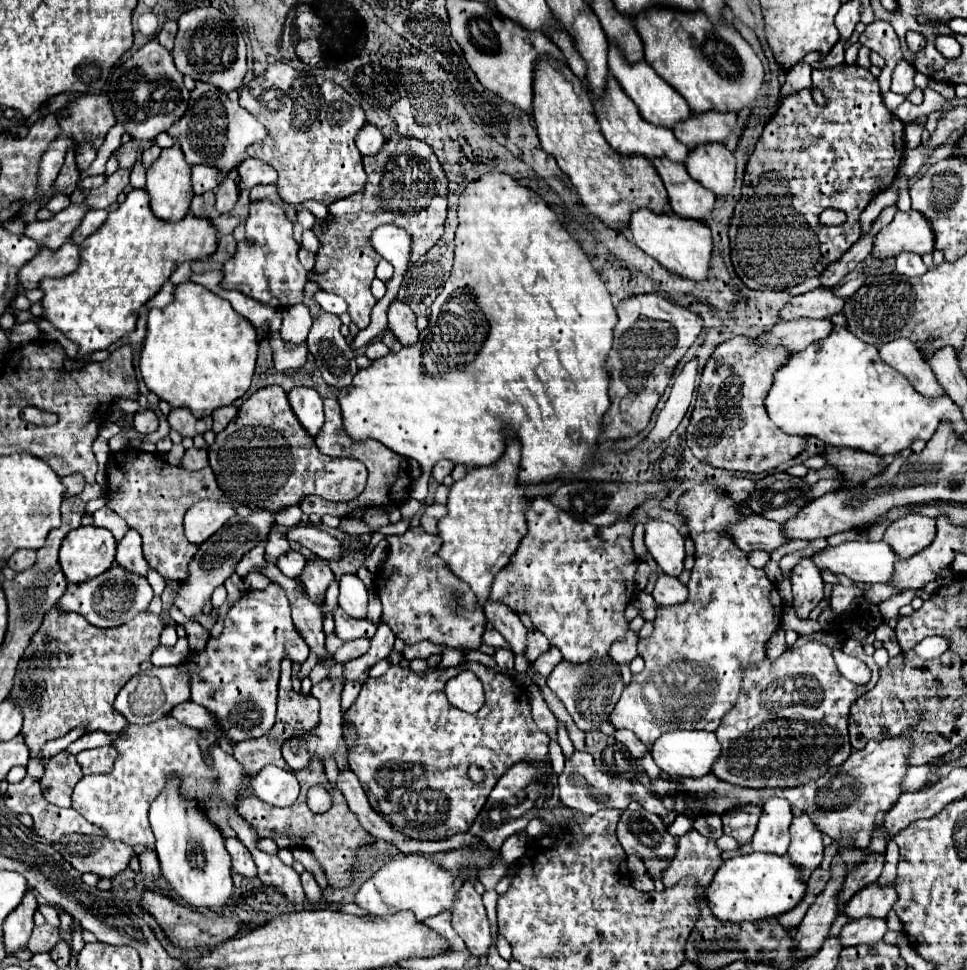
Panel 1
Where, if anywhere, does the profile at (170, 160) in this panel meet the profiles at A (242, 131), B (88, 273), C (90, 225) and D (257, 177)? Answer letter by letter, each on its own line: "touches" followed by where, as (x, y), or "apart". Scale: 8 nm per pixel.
A: touches (183, 153)
B: touches (157, 215)
C: apart
D: apart

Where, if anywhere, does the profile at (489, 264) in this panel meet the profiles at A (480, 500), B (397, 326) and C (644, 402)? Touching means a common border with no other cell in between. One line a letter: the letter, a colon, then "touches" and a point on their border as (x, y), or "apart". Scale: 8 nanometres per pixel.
A: touches (502, 454)
B: touches (415, 343)
C: touches (607, 372)

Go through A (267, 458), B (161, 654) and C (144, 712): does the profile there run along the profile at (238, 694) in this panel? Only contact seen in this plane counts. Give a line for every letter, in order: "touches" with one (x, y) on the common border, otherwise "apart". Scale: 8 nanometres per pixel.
A: apart
B: touches (185, 659)
C: touches (188, 680)

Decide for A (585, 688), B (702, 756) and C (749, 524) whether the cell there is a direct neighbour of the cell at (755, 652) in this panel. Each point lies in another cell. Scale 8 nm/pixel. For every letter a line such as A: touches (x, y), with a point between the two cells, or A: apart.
A: touches (616, 702)
B: touches (680, 729)
C: touches (731, 537)

